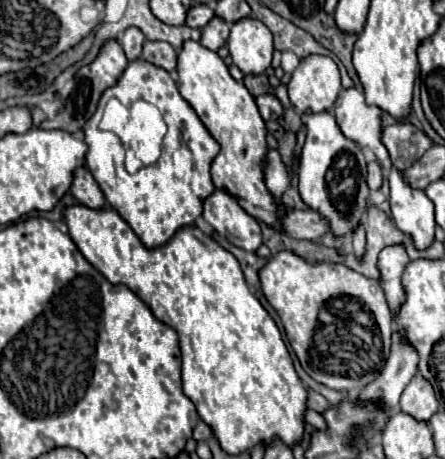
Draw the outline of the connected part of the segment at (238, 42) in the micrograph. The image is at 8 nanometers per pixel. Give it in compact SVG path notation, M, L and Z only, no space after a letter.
M243 18L231 26L227 48L233 64L243 74L263 74L271 66L273 36L269 28L255 18Z

